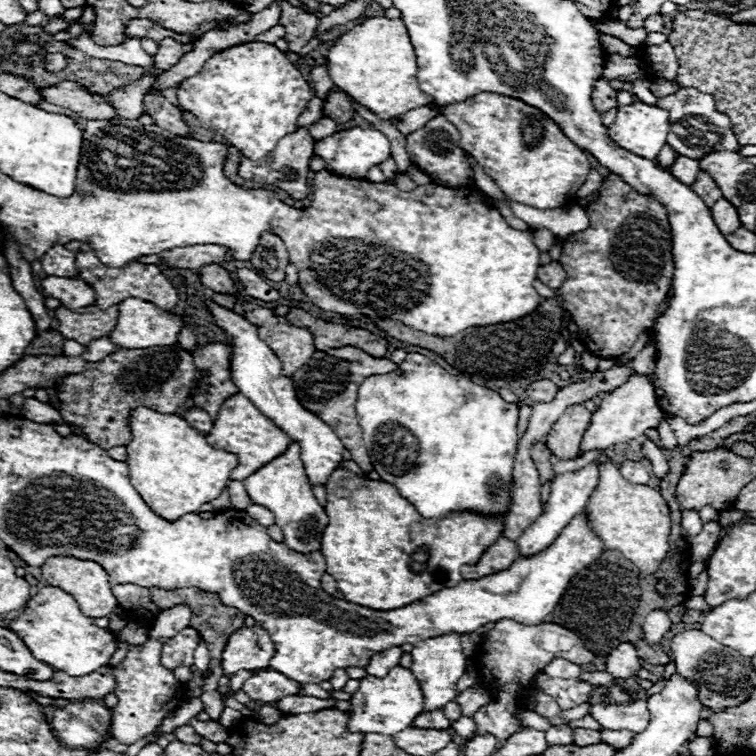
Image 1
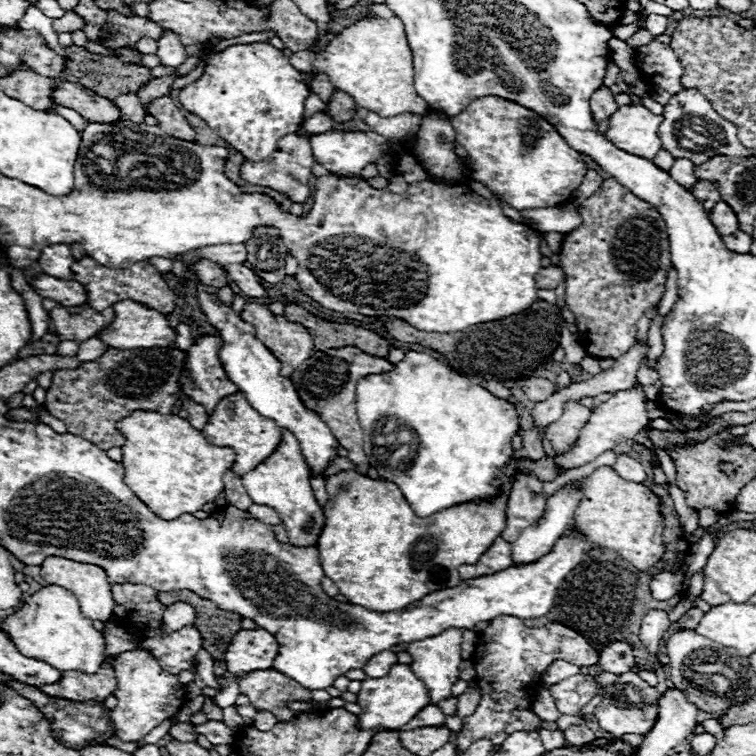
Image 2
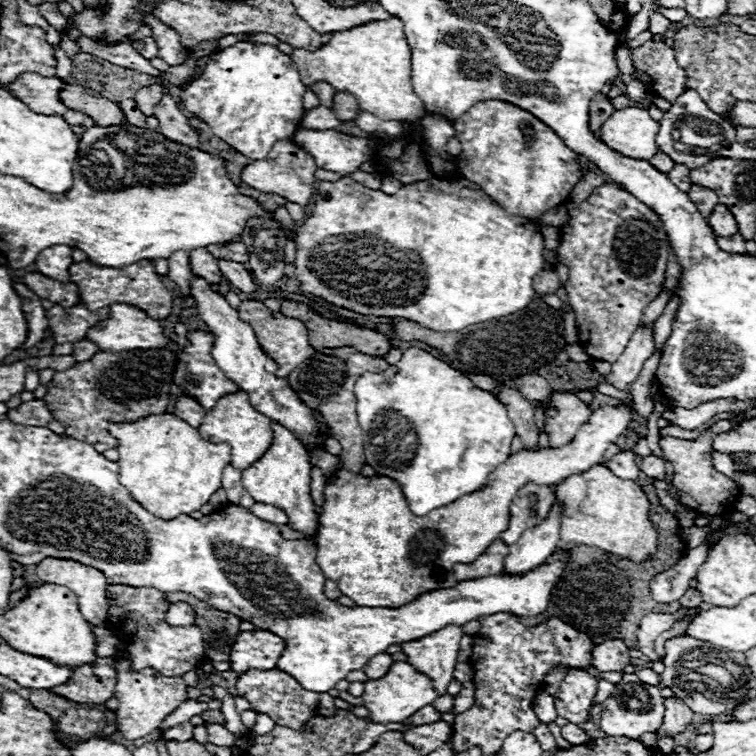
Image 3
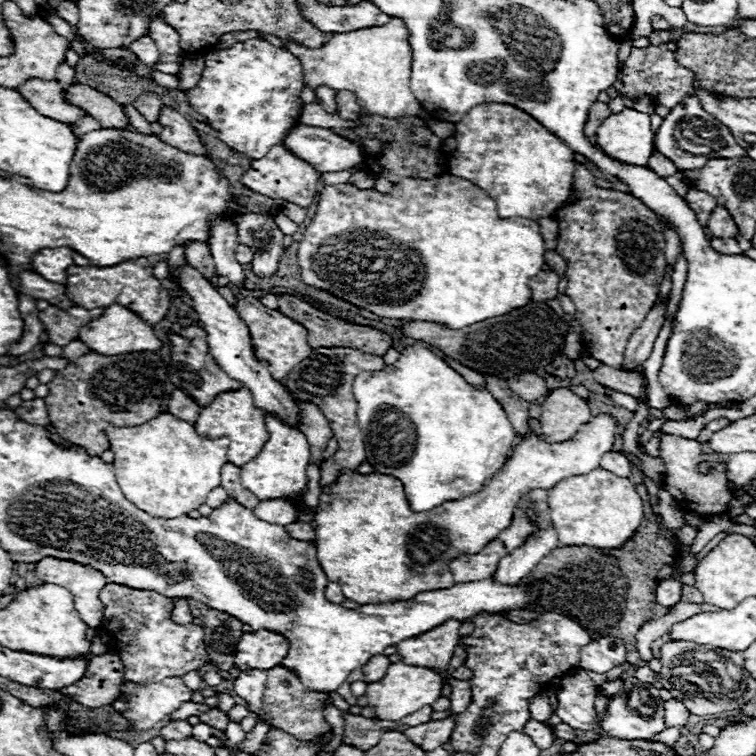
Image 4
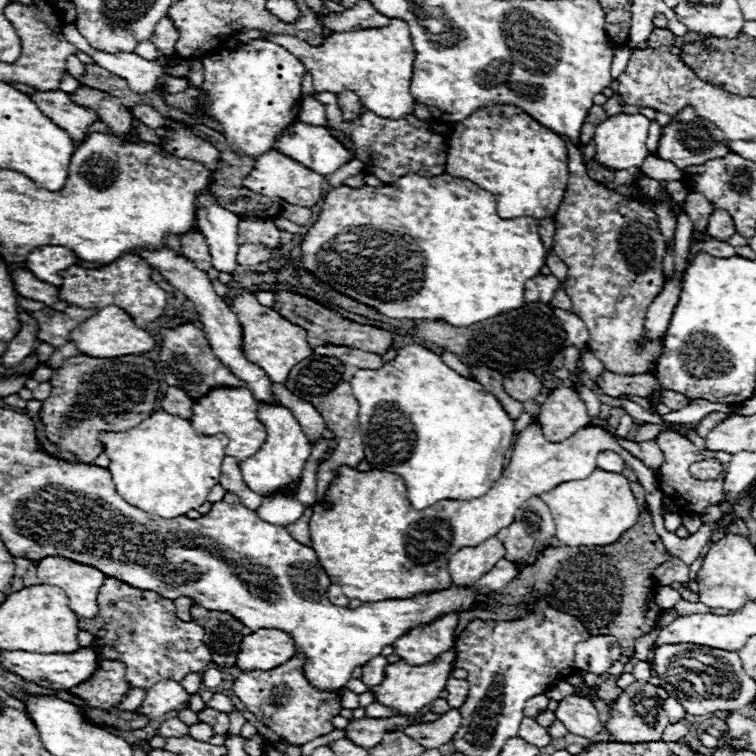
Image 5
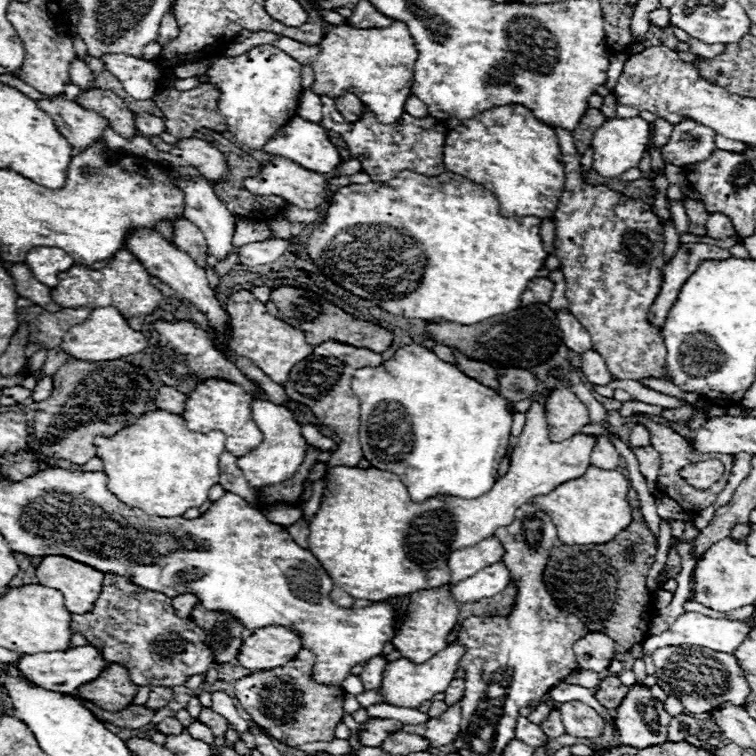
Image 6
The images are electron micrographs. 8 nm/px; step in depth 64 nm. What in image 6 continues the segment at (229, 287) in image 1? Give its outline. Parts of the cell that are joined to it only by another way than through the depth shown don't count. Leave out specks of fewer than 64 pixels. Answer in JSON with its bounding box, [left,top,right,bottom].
[174,220,208,266]

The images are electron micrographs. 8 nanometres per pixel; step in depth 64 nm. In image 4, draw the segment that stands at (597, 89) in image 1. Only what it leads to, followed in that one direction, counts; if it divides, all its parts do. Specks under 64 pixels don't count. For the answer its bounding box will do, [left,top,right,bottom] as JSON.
[584,100,612,136]

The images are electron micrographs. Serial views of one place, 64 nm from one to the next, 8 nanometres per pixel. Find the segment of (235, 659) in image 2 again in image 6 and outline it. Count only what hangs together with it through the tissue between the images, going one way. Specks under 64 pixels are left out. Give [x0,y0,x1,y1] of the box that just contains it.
[238,626,302,670]

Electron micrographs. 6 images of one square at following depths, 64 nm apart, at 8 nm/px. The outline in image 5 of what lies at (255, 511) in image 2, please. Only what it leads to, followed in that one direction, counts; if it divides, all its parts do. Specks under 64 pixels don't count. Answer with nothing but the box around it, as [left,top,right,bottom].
[256,494,304,526]

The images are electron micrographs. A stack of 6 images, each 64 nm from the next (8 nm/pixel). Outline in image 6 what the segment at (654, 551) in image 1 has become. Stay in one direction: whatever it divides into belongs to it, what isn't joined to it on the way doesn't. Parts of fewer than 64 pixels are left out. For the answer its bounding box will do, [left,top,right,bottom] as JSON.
[530,466,632,544]

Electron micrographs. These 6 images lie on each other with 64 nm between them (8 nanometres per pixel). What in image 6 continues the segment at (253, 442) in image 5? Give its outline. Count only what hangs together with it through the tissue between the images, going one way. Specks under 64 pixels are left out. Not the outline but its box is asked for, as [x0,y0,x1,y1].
[184,378,264,458]

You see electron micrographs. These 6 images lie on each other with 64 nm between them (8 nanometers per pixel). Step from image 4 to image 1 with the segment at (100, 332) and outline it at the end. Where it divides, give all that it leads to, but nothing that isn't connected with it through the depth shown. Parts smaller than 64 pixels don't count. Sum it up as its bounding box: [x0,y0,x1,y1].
[110,298,188,348]

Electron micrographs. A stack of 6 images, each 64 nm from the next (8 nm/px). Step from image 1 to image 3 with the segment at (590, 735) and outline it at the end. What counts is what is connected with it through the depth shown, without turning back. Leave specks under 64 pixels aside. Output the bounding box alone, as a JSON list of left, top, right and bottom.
[562,724,592,746]

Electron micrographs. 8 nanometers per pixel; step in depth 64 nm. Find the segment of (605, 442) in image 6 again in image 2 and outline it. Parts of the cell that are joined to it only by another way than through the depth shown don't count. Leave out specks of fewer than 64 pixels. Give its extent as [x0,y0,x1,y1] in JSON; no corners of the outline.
[612,454,646,484]

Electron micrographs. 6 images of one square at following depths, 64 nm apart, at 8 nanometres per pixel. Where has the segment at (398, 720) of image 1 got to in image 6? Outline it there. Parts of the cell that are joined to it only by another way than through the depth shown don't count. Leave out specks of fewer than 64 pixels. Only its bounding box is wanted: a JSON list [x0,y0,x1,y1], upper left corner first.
[380,642,462,710]

